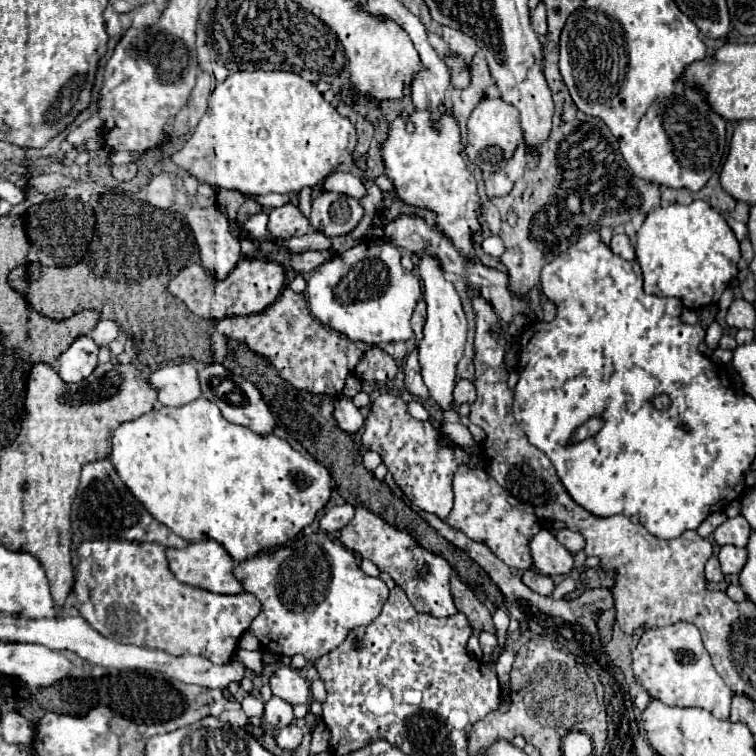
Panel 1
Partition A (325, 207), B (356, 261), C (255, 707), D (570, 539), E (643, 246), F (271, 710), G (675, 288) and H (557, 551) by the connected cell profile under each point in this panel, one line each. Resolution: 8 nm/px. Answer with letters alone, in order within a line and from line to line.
A
B
C
D
E G
F
H

